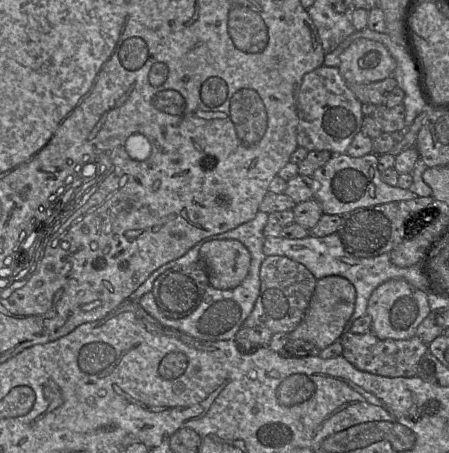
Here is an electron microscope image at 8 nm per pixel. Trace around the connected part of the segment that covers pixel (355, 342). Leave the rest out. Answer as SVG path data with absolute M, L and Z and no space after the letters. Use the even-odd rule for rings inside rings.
M346 330L339 339L342 345L342 357L359 370L386 377L413 377L417 375L418 364L428 345L418 336L407 340L381 340L371 331L365 334L355 334Z

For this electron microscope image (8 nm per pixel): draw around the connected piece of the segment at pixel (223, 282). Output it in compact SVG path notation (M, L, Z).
M207 238L200 243L199 256L207 266L211 286L219 290L236 288L249 273L251 254L238 240Z

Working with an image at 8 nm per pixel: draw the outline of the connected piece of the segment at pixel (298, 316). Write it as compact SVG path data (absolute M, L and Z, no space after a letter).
M266 256L259 269L259 294L244 326L260 326L273 333L293 332L304 318L317 279L301 263L284 256Z

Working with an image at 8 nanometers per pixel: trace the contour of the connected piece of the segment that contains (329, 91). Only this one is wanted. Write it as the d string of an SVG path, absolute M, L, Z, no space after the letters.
M322 65L304 75L296 96L299 118L297 143L305 149L346 154L353 138L361 130L362 103L350 90L337 67Z

